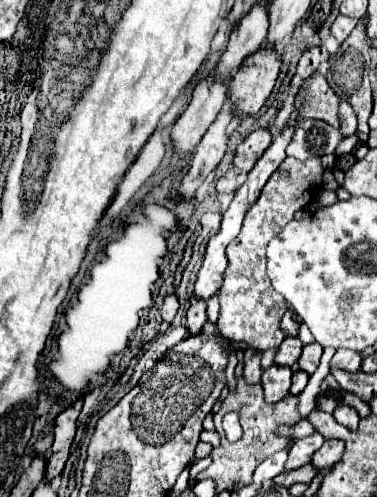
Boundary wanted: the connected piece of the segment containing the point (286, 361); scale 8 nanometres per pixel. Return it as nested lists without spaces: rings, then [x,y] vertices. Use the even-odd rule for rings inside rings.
[[[286,336],[274,356],[274,364],[276,366],[292,366],[300,358],[300,354],[302,354],[302,342],[298,338]]]

